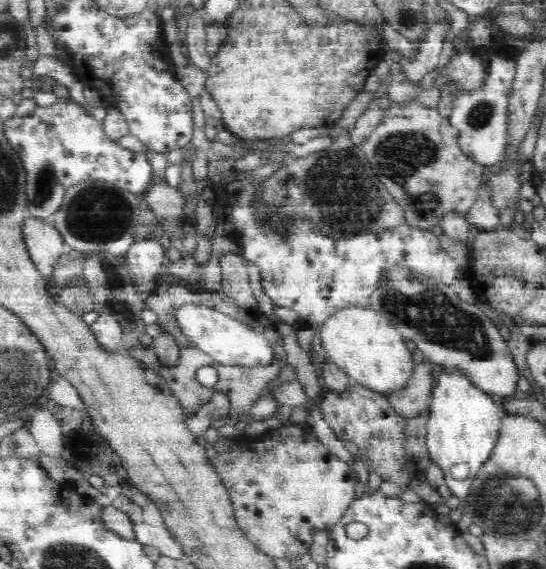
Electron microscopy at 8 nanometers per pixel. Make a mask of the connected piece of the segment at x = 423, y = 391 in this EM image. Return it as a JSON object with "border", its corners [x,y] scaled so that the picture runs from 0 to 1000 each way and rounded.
{"border":[[[784,640],[766,641],[744,682],[711,692],[711,710],[722,726],[742,736],[777,729],[784,717],[784,696],[795,666]]]}

